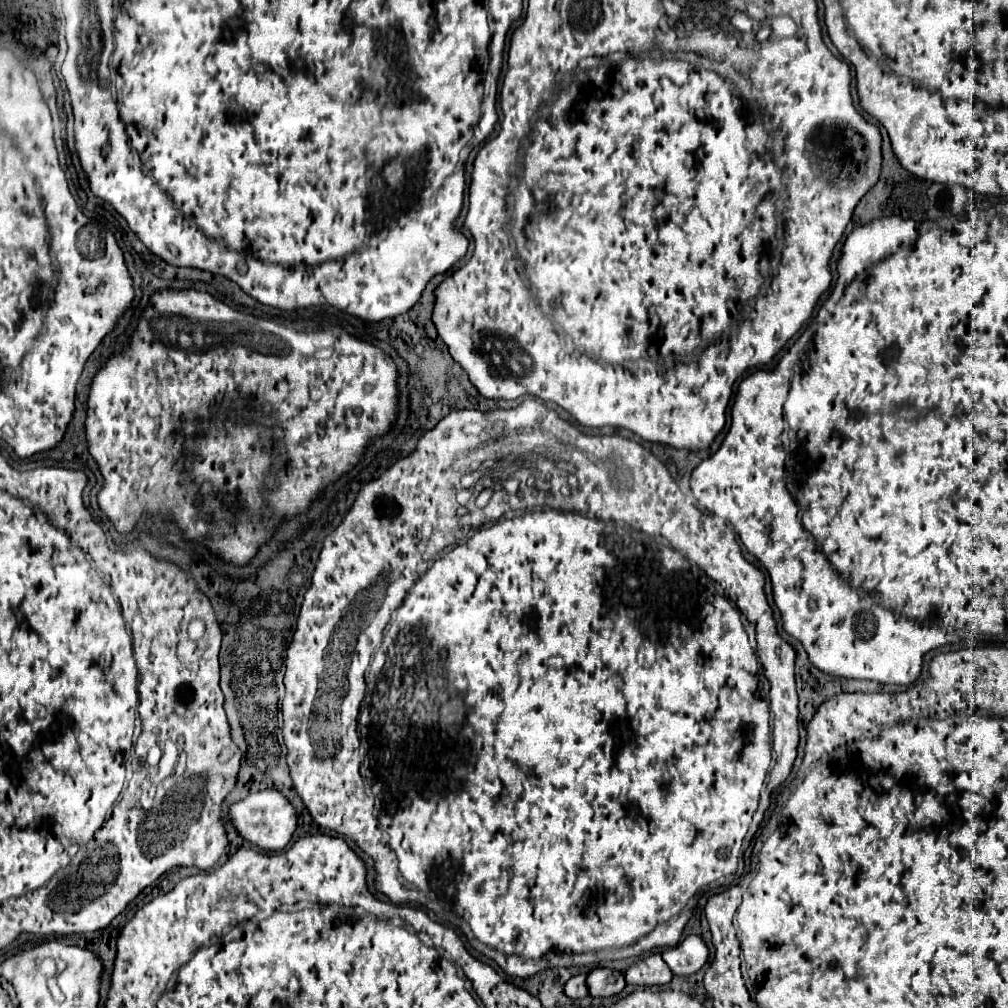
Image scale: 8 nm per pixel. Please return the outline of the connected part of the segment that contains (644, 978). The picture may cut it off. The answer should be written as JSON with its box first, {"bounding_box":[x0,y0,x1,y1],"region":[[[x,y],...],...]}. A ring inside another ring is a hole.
{"bounding_box":[625,954,673,986],"region":[[[651,954],[641,962],[633,964],[625,972],[625,980],[635,986],[661,986],[673,978],[671,970],[663,962],[661,954]]]}

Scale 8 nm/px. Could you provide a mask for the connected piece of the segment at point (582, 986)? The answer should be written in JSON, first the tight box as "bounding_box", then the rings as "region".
{"bounding_box":[565,974,589,998],"region":[[[577,974],[577,976],[573,976],[567,984],[565,984],[565,994],[569,996],[569,998],[585,998],[587,994],[589,994],[589,990],[587,990],[587,984],[585,984],[585,974]]]}

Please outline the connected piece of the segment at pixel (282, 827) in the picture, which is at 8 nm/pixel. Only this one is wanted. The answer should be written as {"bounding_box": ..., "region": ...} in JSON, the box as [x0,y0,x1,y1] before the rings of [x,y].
{"bounding_box":[229,790,297,850],"region":[[[263,790],[249,794],[245,800],[229,808],[229,816],[237,832],[263,850],[283,850],[289,844],[293,832],[297,830],[297,812],[279,790]]]}

